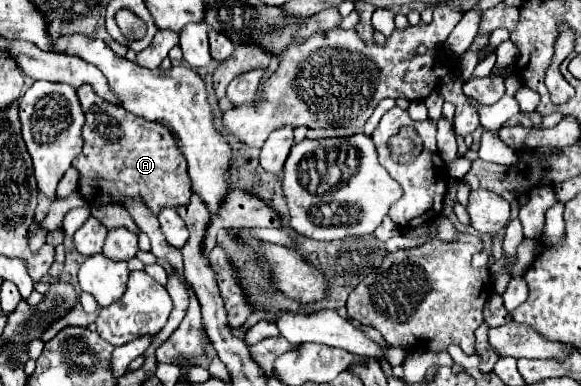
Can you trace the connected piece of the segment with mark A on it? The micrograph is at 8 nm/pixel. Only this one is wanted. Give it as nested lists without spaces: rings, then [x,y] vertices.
[[[82,85],[76,93],[86,123],[82,129],[84,149],[72,165],[80,173],[78,189],[88,205],[122,205],[126,197],[140,195],[156,215],[162,207],[180,207],[190,201],[188,167],[168,127],[140,119],[124,107],[104,101],[96,95],[92,85]]]

